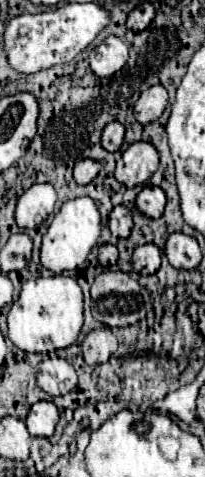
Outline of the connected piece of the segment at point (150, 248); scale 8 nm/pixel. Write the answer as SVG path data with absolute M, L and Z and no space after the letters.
M155 244L137 246L133 252L133 268L139 274L155 274L161 266L161 250Z

